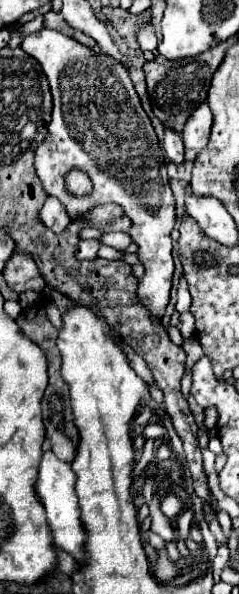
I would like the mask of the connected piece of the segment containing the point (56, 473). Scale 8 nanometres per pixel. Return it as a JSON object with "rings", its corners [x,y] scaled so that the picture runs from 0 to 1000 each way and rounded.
{"rings":[[[180,759],[172,779],[163,779],[163,796],[146,810],[146,830],[163,843],[188,854],[197,864],[197,884],[222,901],[222,911],[238,921],[289,928],[314,941],[347,941],[347,911],[356,911],[356,894],[331,877],[331,857],[322,857],[322,837],[314,837],[314,796],[289,779],[238,773],[213,759]]]}

